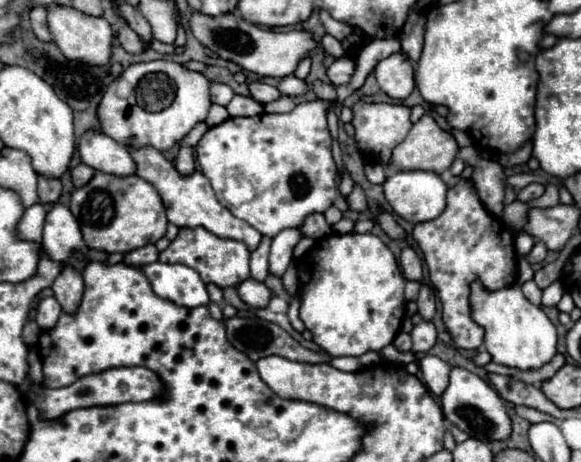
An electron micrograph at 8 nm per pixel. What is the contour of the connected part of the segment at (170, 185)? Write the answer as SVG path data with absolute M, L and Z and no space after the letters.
M127 147L127 151L133 155L133 161L137 165L135 173L139 177L143 177L145 181L149 181L157 189L157 193L161 195L165 209L167 209L169 223L175 223L177 227L205 227L207 231L213 231L217 237L241 239L251 251L259 245L261 233L257 229L253 229L249 223L233 217L233 213L217 201L209 179L201 171L195 171L193 175L181 177L177 173L175 165L171 161L167 161L163 157L163 153L157 151L155 147L139 147L139 149Z

